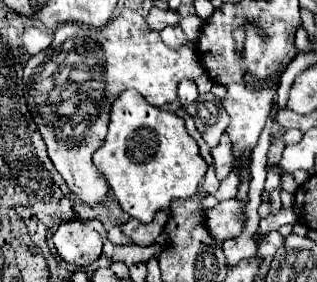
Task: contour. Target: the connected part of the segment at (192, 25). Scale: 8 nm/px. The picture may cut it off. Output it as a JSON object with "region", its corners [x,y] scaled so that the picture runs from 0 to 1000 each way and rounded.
{"region":[[[577,60],[565,89],[571,89],[577,117],[590,117],[590,131],[603,131],[615,145],[615,131],[628,131],[640,74],[628,60]]]}

